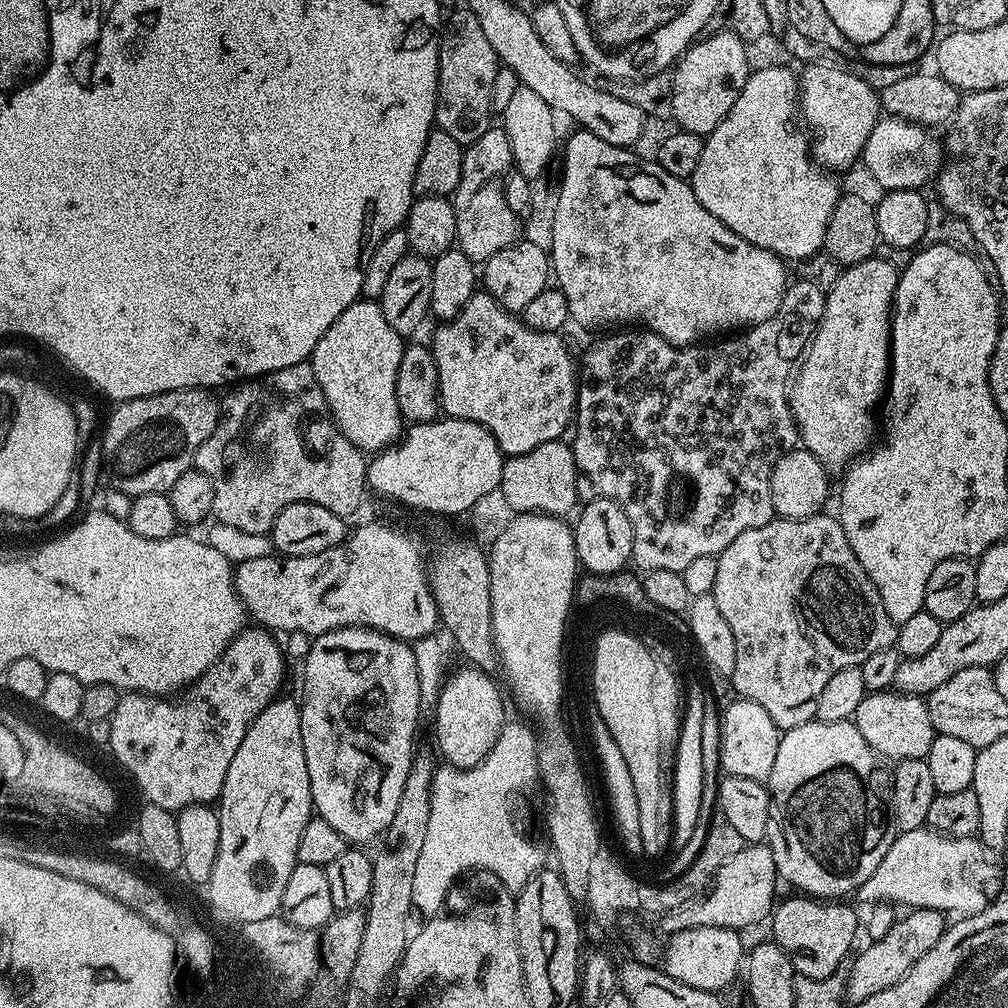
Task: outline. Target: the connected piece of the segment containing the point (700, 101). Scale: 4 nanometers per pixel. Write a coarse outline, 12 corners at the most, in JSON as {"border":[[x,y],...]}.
{"border":[[733,31],[689,44],[672,72],[671,119],[705,138],[750,71]]}

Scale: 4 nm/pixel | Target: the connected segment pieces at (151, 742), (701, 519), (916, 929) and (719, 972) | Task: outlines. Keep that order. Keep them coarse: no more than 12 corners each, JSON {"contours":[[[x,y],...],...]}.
{"contours":[[[245,627],[175,698],[121,695],[107,747],[147,803],[219,801],[284,652]],[[825,289],[578,364],[576,491],[683,573],[776,516]],[[913,908],[851,957],[849,1005],[890,990],[942,938],[945,913]],[[722,926],[673,932],[662,970],[723,993],[746,959],[741,933]]]}

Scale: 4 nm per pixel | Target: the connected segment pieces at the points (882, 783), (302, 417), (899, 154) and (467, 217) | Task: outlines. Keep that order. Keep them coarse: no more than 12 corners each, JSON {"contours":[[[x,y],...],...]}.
{"contours":[[[852,720],[780,737],[776,875],[844,898],[896,841],[892,778]],[[311,363],[237,383],[195,467],[246,534],[359,510],[368,460]],[[877,120],[862,164],[880,190],[923,189],[946,153],[922,124]],[[510,138],[467,145],[450,199],[456,244],[474,262],[522,236],[504,184]]]}

